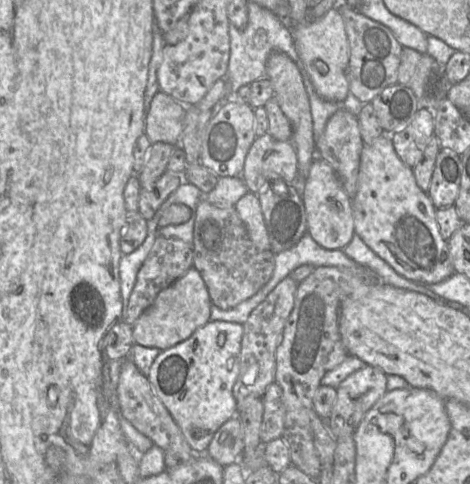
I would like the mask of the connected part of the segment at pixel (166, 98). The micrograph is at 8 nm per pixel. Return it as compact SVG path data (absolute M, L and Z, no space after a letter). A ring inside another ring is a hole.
M159 90L150 103L144 123L144 133L150 142L180 145L185 112L185 105Z

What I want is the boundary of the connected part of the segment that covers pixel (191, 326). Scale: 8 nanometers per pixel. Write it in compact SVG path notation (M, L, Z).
M195 267L161 290L153 304L133 324L134 343L163 351L188 339L210 321L212 302L205 282Z

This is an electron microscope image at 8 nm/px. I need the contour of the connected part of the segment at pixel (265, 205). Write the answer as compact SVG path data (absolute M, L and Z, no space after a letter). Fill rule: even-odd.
M277 180L265 186L257 196L273 253L294 246L307 232L305 207L297 189Z

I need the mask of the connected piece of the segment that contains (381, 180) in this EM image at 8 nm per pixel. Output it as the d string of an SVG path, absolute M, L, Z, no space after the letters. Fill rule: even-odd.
M384 133L372 143L364 144L360 155L357 192L351 202L355 233L399 275L413 282L430 285L454 273L447 241L442 238L436 222L437 209L428 194L417 185L413 169L399 159L391 135Z

